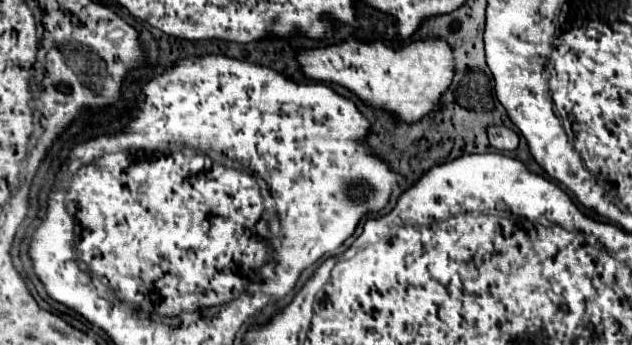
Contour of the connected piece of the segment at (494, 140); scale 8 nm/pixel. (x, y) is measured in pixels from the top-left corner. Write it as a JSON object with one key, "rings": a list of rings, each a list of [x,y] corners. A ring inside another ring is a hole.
{"rings":[[[489,126],[487,136],[489,144],[497,150],[515,150],[519,144],[519,136],[505,126]]]}

